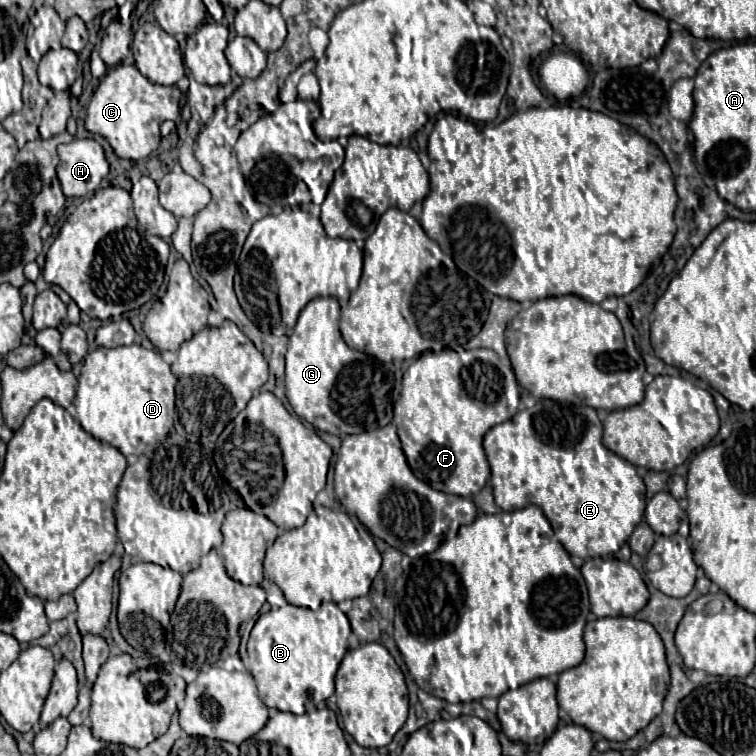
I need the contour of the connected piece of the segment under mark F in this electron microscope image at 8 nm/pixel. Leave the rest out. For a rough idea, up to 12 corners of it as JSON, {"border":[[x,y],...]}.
{"border":[[424,352],[393,405],[412,472],[474,496],[482,438],[520,390],[509,357]]}

